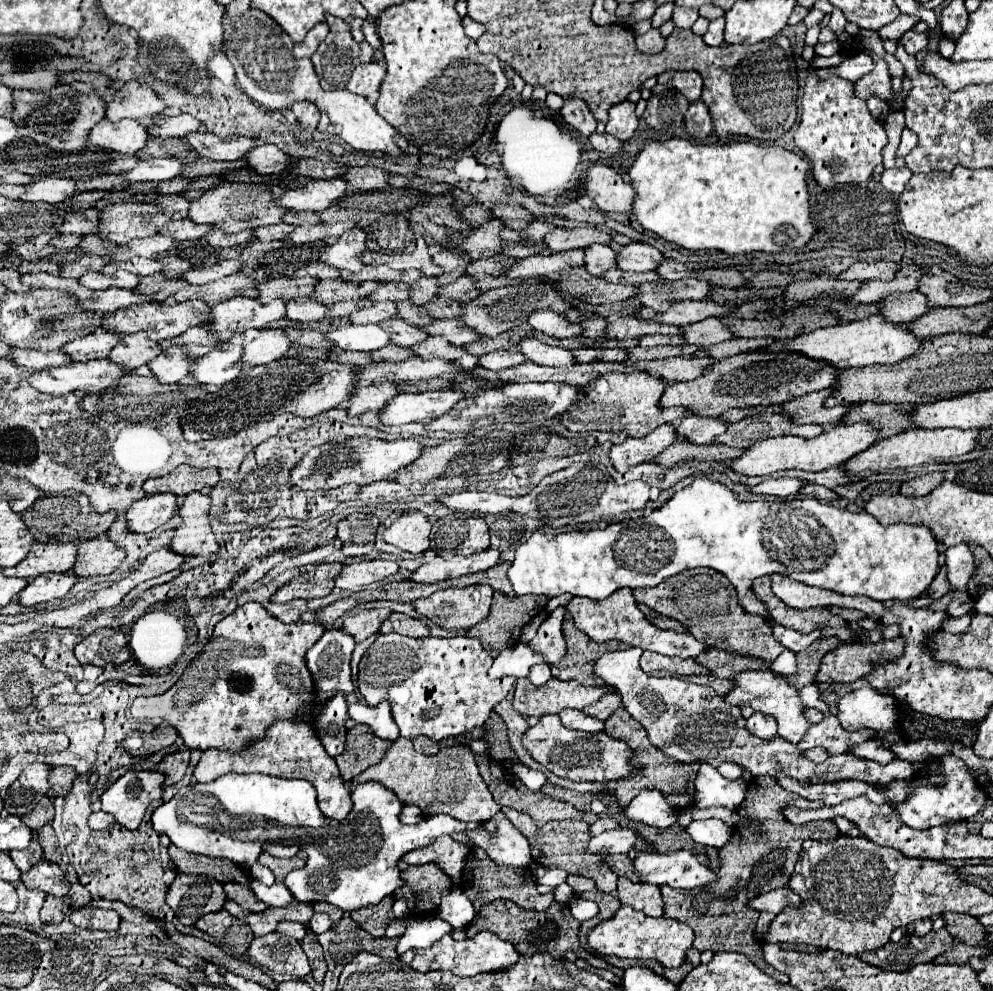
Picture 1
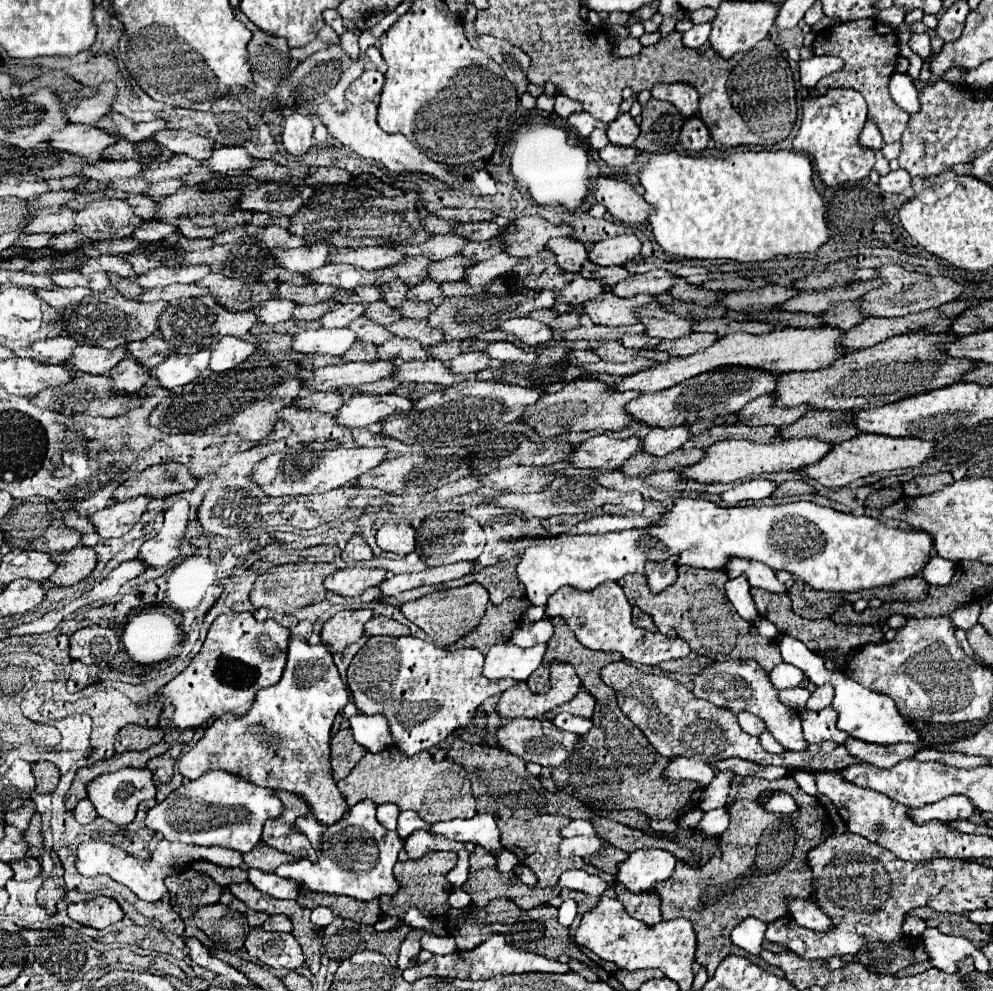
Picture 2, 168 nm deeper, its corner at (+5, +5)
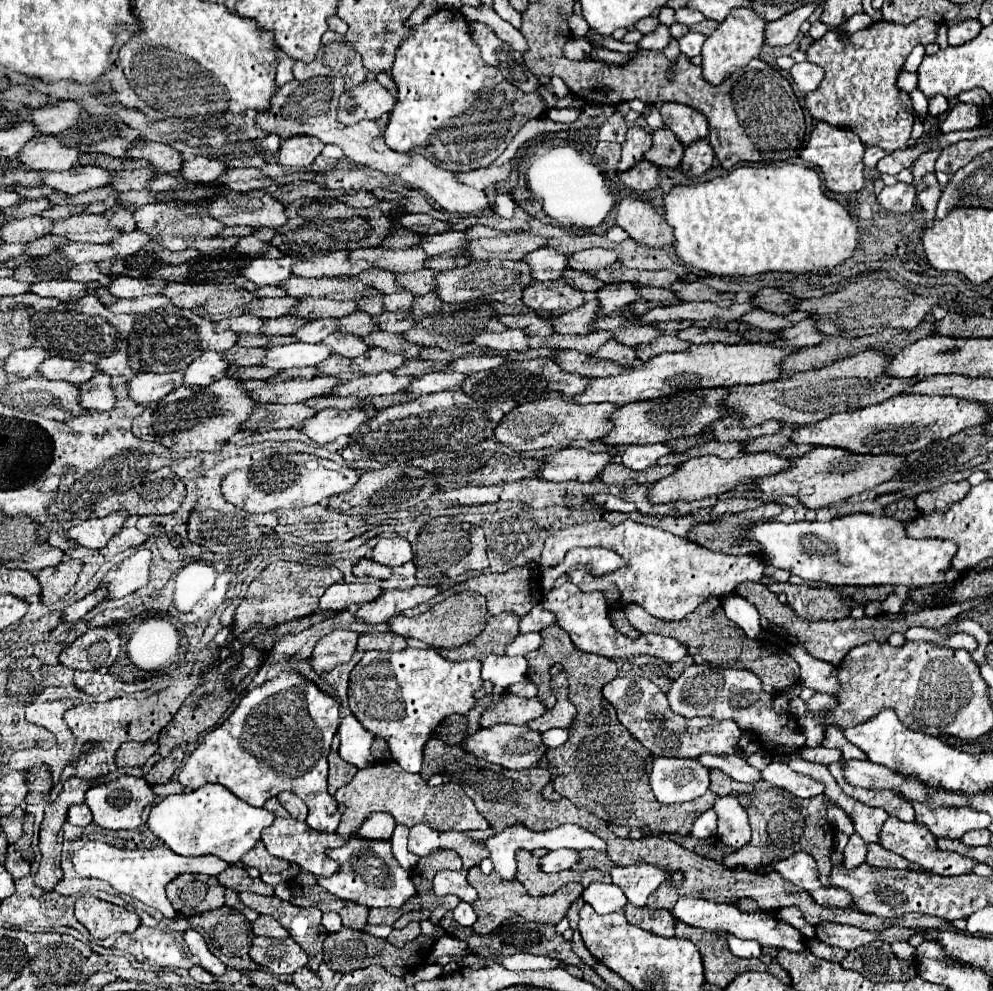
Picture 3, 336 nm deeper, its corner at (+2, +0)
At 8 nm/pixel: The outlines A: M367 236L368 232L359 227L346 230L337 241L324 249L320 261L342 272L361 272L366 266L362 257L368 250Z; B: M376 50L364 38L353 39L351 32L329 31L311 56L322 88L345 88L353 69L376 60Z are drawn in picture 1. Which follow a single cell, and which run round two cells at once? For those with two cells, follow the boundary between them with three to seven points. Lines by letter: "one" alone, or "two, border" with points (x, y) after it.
A: one
B: one

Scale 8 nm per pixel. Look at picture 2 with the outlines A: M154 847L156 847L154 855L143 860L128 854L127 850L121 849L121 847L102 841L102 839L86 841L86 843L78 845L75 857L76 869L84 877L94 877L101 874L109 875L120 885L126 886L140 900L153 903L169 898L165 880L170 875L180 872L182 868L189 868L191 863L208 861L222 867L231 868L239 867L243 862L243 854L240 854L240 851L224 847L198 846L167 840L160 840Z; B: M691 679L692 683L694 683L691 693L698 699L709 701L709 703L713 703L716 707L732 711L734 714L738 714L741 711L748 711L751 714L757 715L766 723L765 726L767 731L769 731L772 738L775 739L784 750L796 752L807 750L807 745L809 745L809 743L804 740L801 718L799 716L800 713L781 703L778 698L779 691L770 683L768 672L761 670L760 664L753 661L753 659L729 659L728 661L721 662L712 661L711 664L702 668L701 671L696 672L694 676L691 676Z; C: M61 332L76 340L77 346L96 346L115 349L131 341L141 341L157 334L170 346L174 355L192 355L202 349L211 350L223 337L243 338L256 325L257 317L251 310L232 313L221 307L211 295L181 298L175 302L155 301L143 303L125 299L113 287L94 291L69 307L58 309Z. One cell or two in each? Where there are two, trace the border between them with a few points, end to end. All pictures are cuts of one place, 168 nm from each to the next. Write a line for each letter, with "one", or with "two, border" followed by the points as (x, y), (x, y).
A: one
B: one
C: two, border (167, 303), (156, 319), (157, 333)

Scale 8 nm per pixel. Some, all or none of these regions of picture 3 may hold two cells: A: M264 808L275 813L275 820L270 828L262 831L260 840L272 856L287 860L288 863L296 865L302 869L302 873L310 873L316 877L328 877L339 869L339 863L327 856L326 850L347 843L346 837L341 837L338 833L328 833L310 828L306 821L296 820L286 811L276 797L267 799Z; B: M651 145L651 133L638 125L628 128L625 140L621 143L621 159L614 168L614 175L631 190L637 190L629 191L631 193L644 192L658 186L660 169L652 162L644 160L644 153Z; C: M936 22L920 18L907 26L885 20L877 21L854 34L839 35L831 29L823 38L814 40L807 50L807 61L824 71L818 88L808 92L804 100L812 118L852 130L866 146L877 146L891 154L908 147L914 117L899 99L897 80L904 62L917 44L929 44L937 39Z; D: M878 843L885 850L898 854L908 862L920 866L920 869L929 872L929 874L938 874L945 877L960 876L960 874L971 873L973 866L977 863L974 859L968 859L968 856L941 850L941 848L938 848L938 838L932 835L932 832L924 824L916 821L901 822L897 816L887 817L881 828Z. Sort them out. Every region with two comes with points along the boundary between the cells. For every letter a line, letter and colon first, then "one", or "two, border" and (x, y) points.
A: one
B: two, border (643, 159), (628, 170), (615, 171)
C: one
D: one

